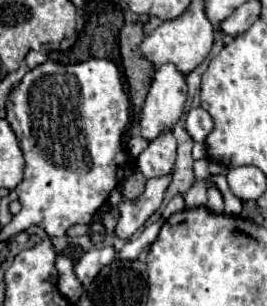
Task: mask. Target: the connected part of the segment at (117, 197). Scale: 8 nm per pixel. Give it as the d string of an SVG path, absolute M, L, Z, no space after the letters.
M171 174L151 178L145 184L145 192L137 200L125 200L121 196L121 190L115 188L113 194L109 196L109 204L113 204L115 212L119 214L115 234L125 240L131 238L133 232L137 232L145 224L145 220L161 206L169 184L171 184Z

